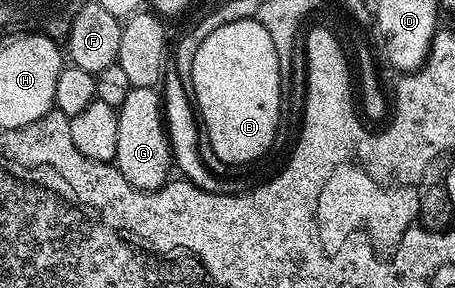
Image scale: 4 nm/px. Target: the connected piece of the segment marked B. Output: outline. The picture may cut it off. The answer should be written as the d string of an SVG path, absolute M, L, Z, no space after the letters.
M251 17L235 21L234 23L226 23L226 27L218 27L218 31L214 31L211 35L206 35L206 39L203 40L202 47L199 48L195 57L194 91L200 93L200 101L195 104L195 108L198 110L198 117L202 122L203 132L205 134L208 132L208 145L212 148L213 155L224 165L248 165L251 161L258 160L276 141L276 128L280 125L280 96L282 96L278 51L274 51L274 43L270 40L266 27L262 27L260 21Z

